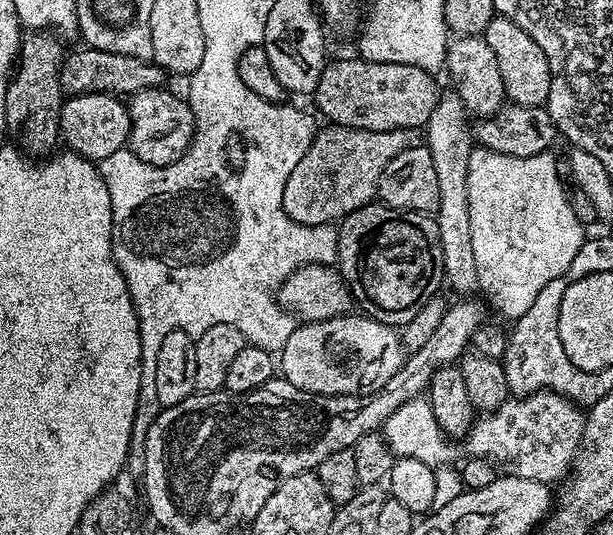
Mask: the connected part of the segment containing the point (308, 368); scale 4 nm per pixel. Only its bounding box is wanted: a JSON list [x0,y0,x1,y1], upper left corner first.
[277,315,405,397]

